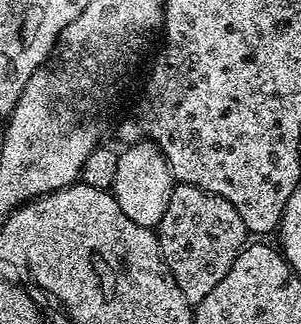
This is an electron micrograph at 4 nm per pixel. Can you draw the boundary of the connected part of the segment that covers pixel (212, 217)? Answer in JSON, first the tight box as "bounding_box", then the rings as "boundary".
{"bounding_box":[156,184,248,307],"boundary":[[[175,184],[168,199],[168,211],[164,211],[156,232],[164,263],[191,307],[199,305],[204,295],[228,275],[228,267],[236,263],[248,241],[240,211],[228,199],[220,199],[220,195],[212,195],[195,185]]]}

